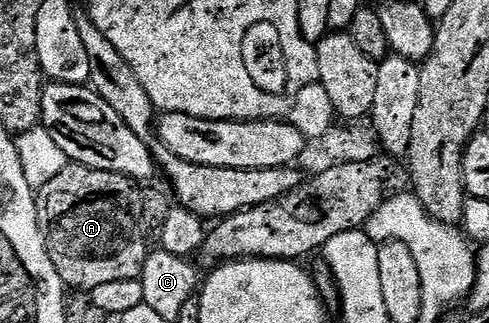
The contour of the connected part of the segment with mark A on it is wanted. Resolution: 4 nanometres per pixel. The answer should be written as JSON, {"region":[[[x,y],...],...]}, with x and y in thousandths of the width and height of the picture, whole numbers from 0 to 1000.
{"region":[[[139,505],[110,554],[100,554],[92,579],[84,579],[72,604],[72,638],[76,641],[76,678],[80,681],[80,712],[88,721],[88,749],[96,768],[100,802],[108,802],[108,827],[117,827],[117,851],[125,851],[131,885],[139,898],[172,895],[184,901],[198,889],[209,889],[213,876],[239,876],[245,864],[282,864],[292,836],[292,817],[305,780],[305,749],[284,709],[284,681],[292,650],[292,601],[286,576],[270,560],[266,548],[233,536],[231,529],[207,529],[186,523],[178,511],[157,511]]]}

